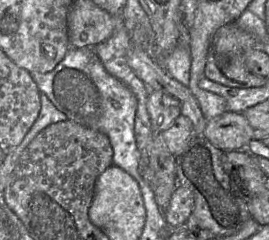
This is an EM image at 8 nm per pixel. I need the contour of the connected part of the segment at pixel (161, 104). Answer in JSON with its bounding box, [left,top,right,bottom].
[146,90,181,132]

